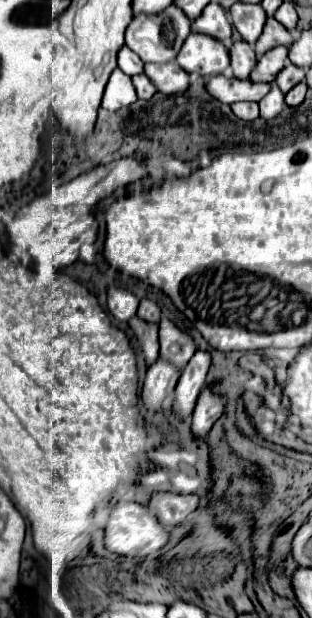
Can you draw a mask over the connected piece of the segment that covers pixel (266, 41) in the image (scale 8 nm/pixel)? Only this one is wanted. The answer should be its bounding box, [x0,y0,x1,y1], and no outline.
[256,17,294,57]

